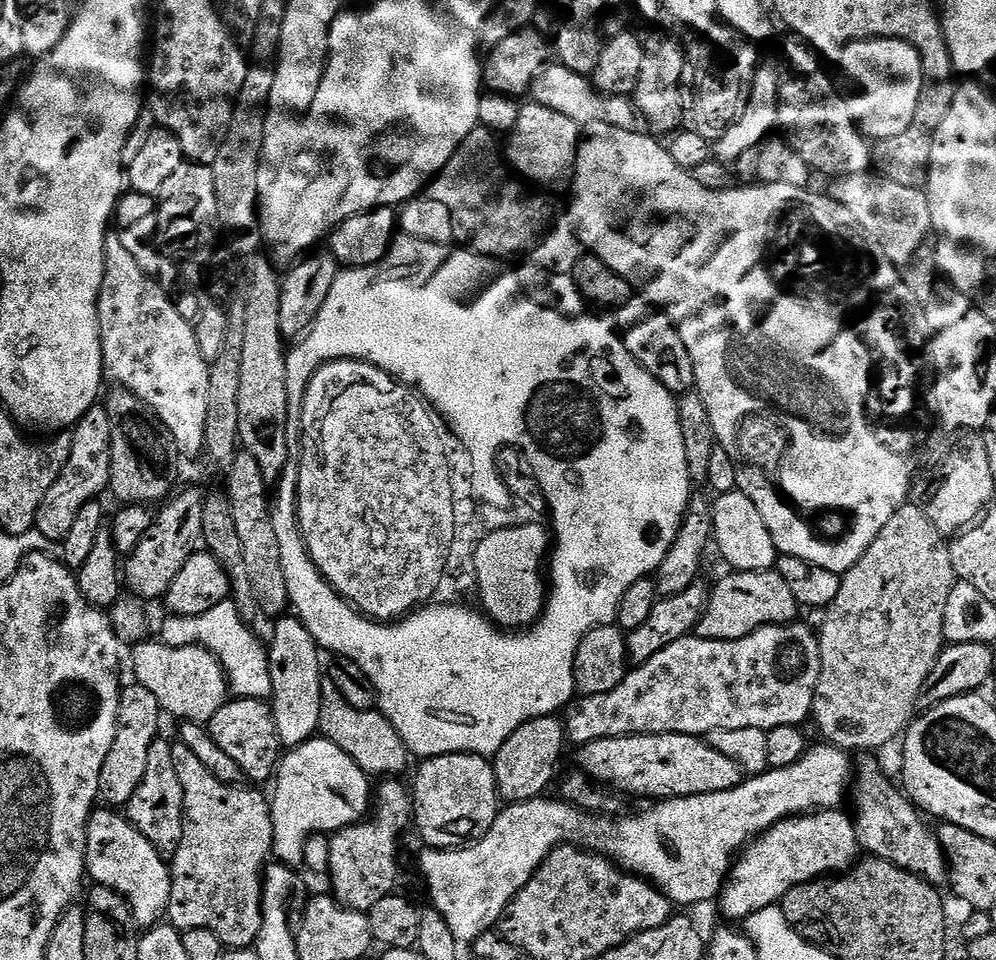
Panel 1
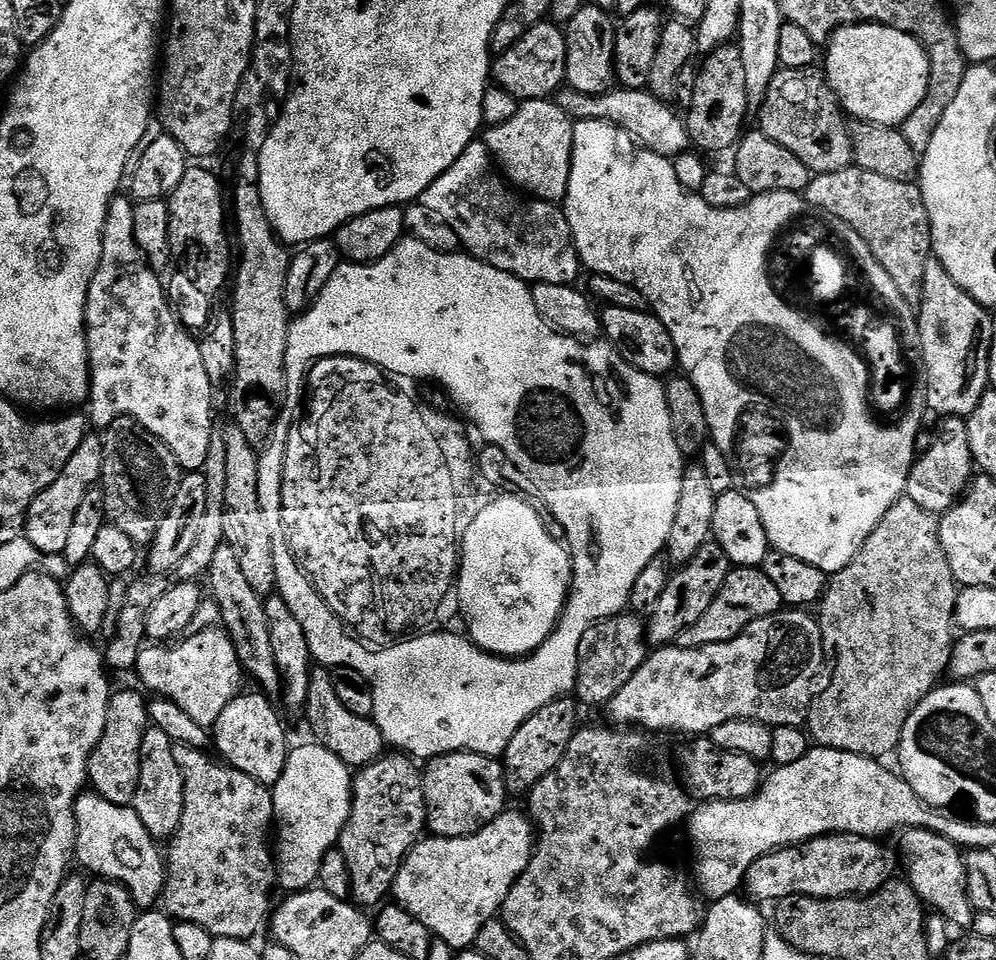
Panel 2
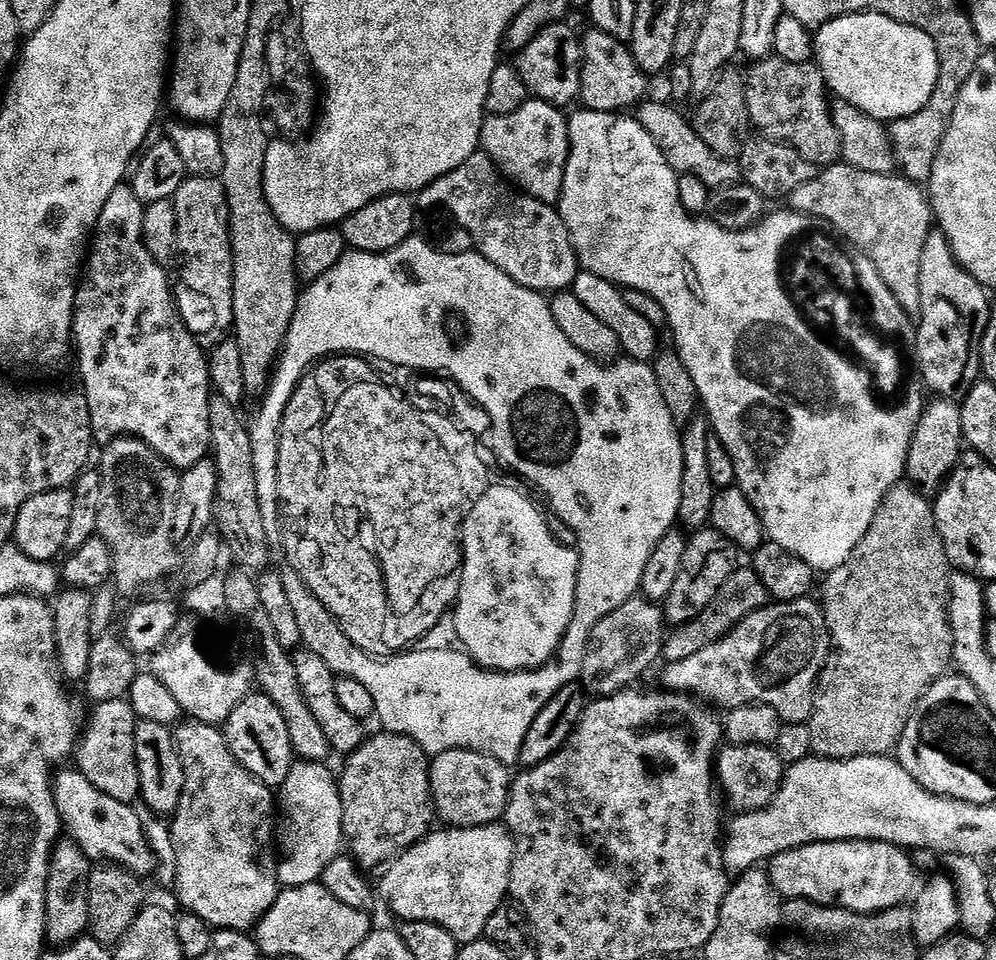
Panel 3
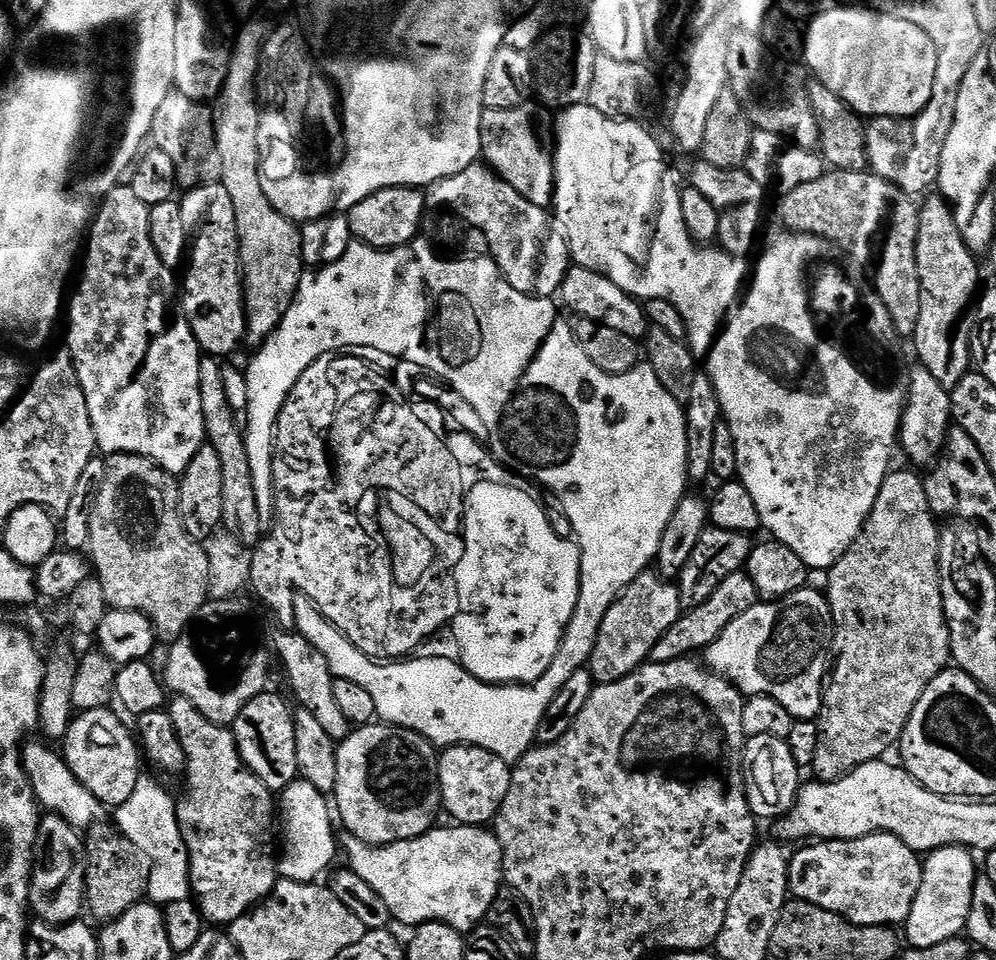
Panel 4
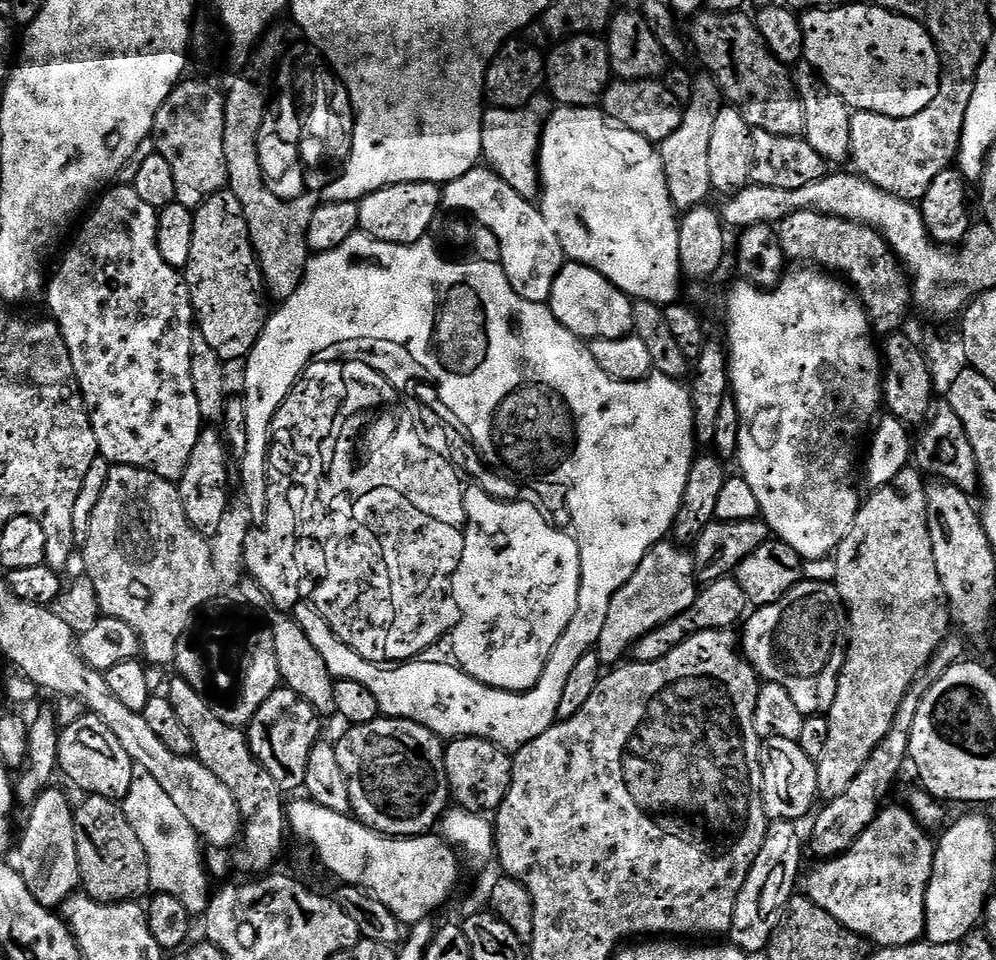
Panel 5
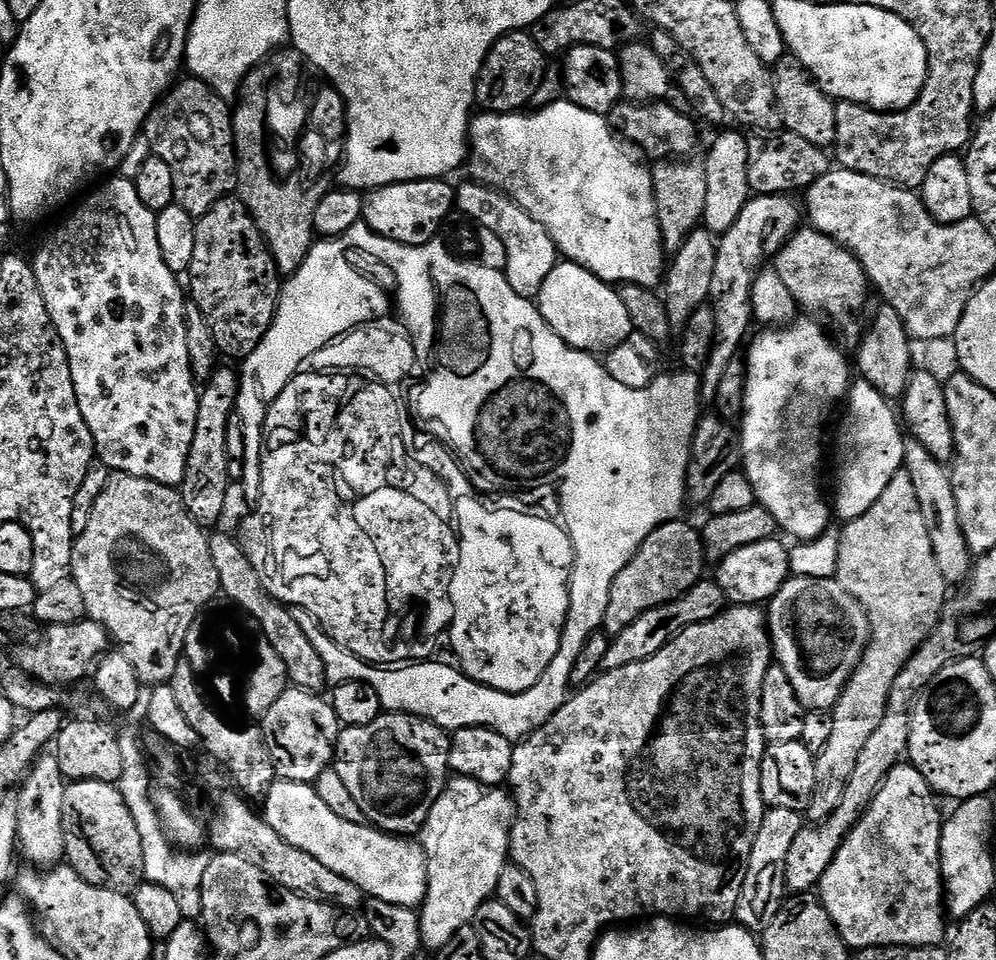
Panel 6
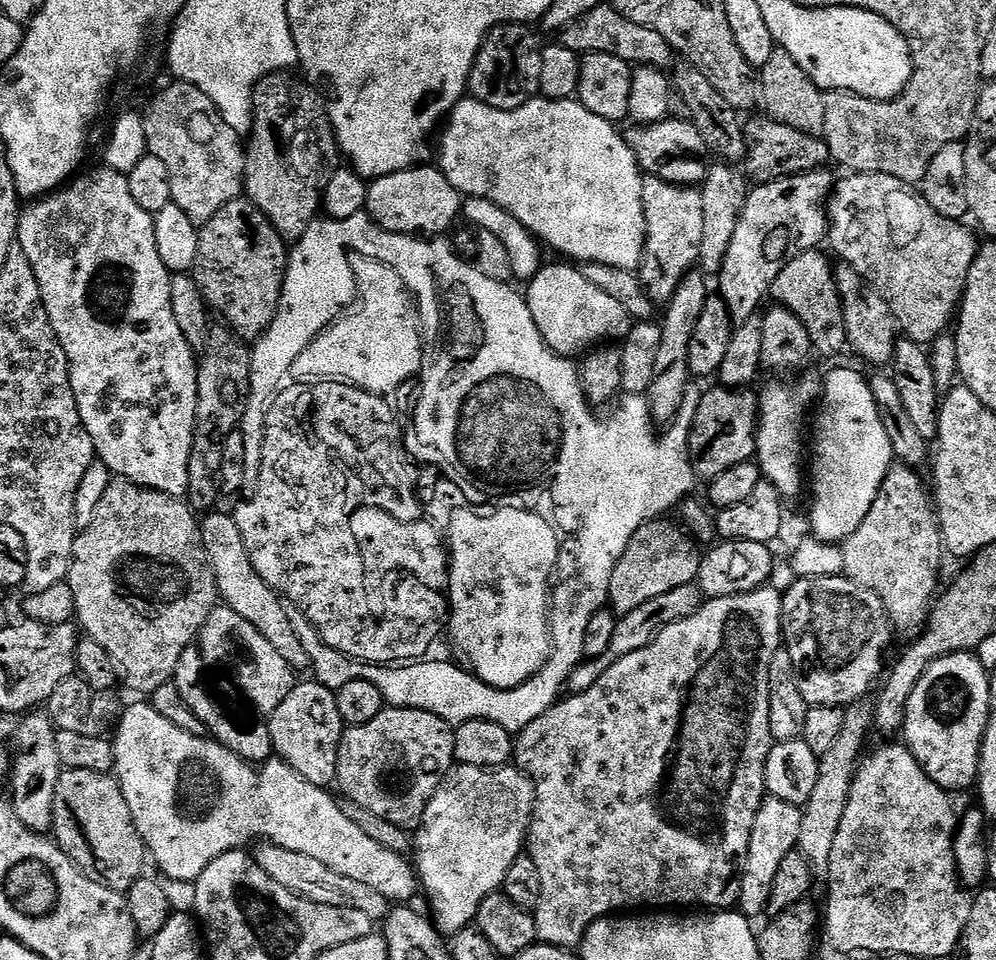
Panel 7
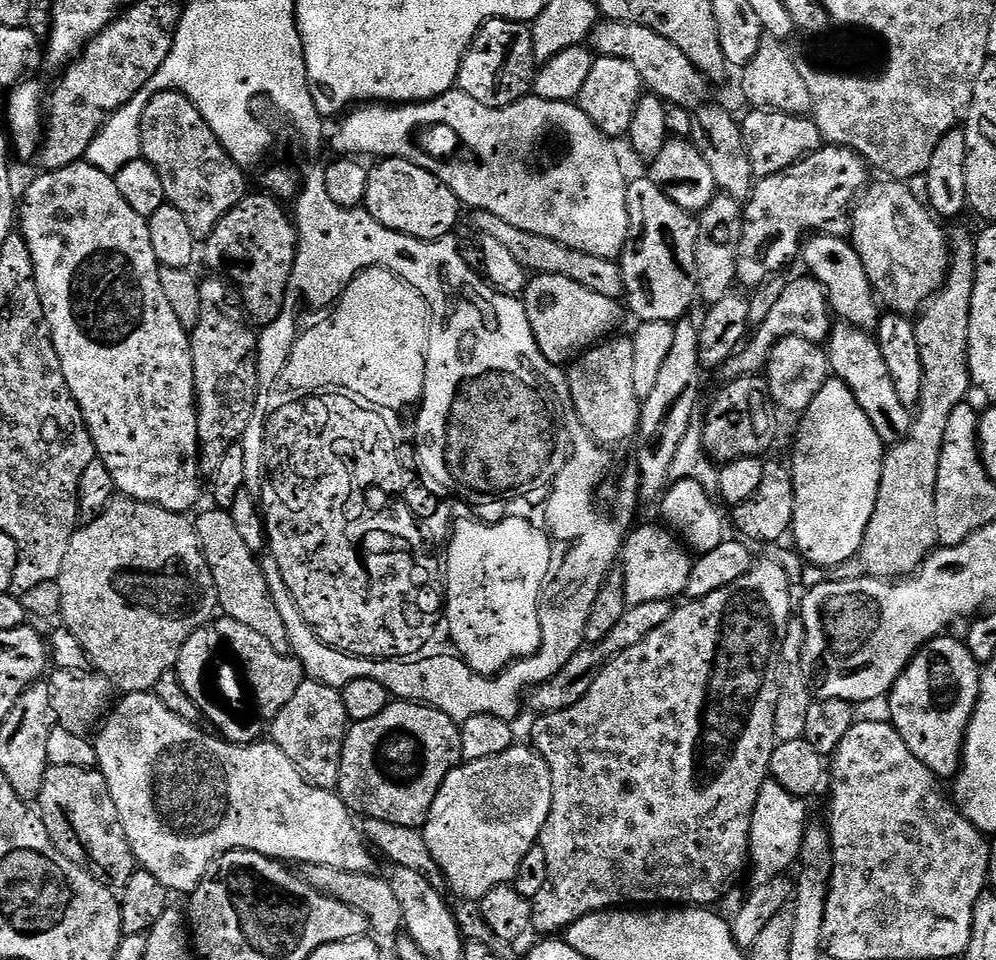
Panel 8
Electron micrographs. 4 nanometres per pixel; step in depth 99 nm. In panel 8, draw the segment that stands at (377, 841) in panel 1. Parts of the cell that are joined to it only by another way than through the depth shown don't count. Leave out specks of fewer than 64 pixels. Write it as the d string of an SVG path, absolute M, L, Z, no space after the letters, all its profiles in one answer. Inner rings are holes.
M396 700L382 714L349 727L342 750L338 795L361 817L423 829L446 774L463 760L457 721L429 704Z

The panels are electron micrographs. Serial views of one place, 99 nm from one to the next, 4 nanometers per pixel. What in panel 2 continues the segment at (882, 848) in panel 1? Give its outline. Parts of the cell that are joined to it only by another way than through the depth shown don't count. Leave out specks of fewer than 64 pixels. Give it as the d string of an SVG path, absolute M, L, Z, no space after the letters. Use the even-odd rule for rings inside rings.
M928 828L903 829L903 831L899 833L898 839L900 839L900 852L902 855L904 855L904 868L906 871L908 871L908 876L906 876L907 883L912 885L912 889L914 889L914 891L920 895L920 899L924 901L925 905L927 905L929 909L936 908L932 910L935 910L937 913L939 913L939 915L942 916L949 925L954 926L954 924L957 924L958 927L964 928L960 930L971 929L974 909L972 906L972 896L968 892L968 868L964 864L965 853L962 851L962 849L954 842L950 842L947 838L945 838L945 836L940 836L938 833L930 831Z

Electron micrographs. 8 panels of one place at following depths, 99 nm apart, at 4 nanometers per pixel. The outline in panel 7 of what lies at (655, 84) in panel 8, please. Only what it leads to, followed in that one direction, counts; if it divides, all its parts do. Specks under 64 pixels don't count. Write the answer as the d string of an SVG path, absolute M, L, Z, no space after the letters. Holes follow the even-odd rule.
M601 2L594 10L570 22L563 32L559 33L558 42L566 46L566 50L574 50L584 56L614 54L614 58L622 58L633 66L664 70L673 63L672 59L674 59L672 47L668 45L666 38L662 38L662 34L650 30L650 26L638 26L638 22L630 22L630 18L622 18L622 14L618 14L618 10L611 8L607 2Z

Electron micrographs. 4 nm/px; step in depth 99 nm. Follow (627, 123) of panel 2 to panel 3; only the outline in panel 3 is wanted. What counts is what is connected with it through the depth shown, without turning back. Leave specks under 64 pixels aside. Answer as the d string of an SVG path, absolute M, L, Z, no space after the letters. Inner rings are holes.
M648 98L635 109L635 119L640 121L640 125L654 138L656 148L664 156L665 162L673 168L680 176L693 176L706 182L708 189L725 188L731 184L741 183L740 161L736 158L719 156L698 138L695 127L679 112L679 107L671 103L663 104L660 100Z

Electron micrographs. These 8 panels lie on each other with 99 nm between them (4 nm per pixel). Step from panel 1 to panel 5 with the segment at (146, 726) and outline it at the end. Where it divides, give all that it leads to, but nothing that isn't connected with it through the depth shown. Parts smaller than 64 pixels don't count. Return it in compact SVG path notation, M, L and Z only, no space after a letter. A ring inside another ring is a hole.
M85 714L61 731L59 771L65 772L69 782L81 788L81 793L120 802L130 790L132 768L132 759L122 742L118 742L110 726L96 716Z

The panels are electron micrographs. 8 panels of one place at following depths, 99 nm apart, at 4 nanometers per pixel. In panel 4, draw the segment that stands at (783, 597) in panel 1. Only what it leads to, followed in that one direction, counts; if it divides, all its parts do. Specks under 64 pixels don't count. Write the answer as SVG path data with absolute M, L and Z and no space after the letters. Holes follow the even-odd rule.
M747 571L730 574L730 578L724 579L718 590L714 590L714 594L702 602L702 606L687 609L678 618L678 622L674 622L674 626L670 626L670 630L658 638L650 657L651 663L665 664L703 653L722 634L722 630L726 630L726 626L738 618L738 614L746 614L746 610L750 610L757 602L756 587Z

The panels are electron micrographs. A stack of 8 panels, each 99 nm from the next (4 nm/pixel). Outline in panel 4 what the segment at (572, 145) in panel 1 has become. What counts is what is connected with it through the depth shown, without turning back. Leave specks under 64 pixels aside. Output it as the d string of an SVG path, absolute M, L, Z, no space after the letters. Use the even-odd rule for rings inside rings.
M539 102L523 104L514 110L485 108L480 123L483 163L506 181L526 202L552 208L552 193L556 191L556 154L554 151L554 116Z

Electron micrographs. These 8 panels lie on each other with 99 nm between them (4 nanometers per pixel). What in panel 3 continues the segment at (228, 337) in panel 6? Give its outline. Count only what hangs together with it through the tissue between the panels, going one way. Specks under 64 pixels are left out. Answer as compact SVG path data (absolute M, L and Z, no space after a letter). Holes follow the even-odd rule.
M189 175L176 192L174 203L178 218L176 250L180 278L190 291L206 300L209 309L209 316L185 315L183 322L193 336L202 338L205 345L215 346L227 333L224 331L232 328L234 318L232 239L224 185L215 176Z

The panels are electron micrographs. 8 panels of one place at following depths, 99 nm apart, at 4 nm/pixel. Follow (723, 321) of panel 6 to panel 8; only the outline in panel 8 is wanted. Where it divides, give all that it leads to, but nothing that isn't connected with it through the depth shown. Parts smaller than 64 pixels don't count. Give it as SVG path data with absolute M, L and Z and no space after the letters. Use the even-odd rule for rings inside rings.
M835 146L821 147L820 151L810 154L804 160L799 160L794 166L790 166L782 174L774 174L765 180L756 180L752 190L752 195L749 196L744 204L744 229L742 230L742 242L738 246L738 254L736 255L736 279L742 285L745 284L748 290L755 289L757 284L764 284L768 280L779 277L780 271L791 262L792 259L799 257L802 252L802 238L807 237L809 234L823 234L825 236L843 236L847 237L852 230L852 210L858 199L863 193L866 185L869 183L870 169L864 160L851 152L848 148L838 148Z

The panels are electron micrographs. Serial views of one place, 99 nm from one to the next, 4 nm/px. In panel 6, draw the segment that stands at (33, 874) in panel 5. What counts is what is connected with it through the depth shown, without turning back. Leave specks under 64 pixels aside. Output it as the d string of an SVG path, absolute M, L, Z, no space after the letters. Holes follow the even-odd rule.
M54 754L41 755L27 771L18 788L18 848L37 870L51 870L65 863L66 838L62 834L62 798L68 784Z

